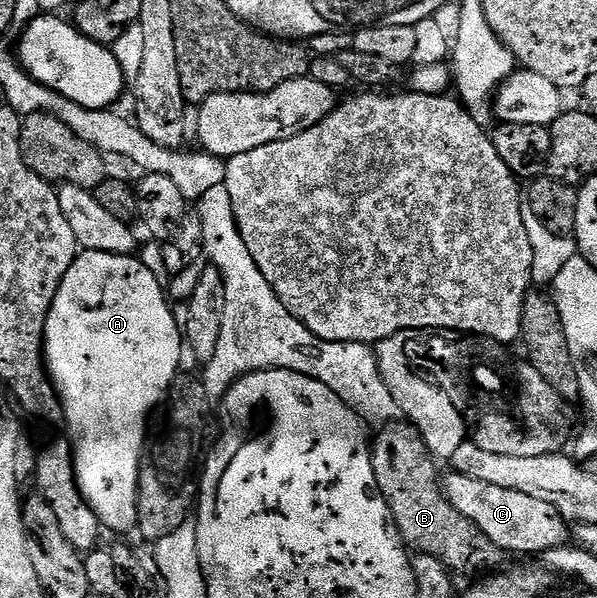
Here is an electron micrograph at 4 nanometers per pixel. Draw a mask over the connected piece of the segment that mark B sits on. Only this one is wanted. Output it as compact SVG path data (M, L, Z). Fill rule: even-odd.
M388 422L371 441L372 465L378 490L390 510L400 531L400 537L413 553L433 556L444 564L448 572L480 572L483 568L496 570L506 554L497 544L490 542L470 518L462 518L444 496L441 481L436 480L437 461L420 437L415 425L409 422Z

